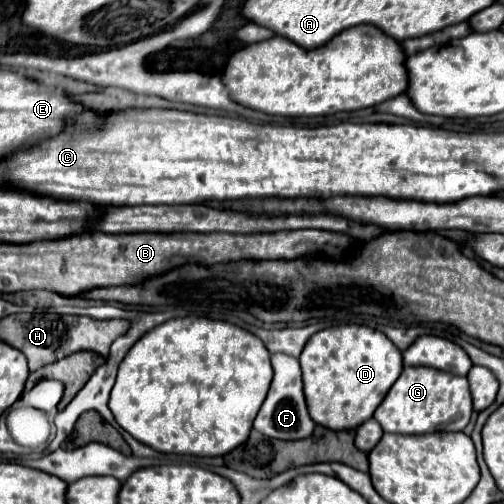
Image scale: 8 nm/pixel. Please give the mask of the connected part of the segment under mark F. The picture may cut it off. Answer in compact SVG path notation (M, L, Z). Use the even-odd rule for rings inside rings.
M271 355L271 365L273 365L273 383L269 389L269 395L255 419L255 429L263 433L265 437L275 437L283 441L295 441L295 439L307 439L315 423L311 421L303 397L303 383L301 383L301 367L297 359L291 359L289 355Z

